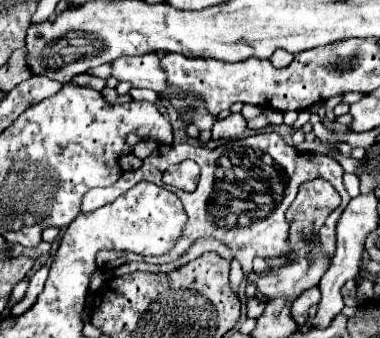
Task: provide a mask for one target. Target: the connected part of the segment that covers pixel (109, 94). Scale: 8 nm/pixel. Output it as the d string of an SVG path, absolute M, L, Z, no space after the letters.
M105 86L103 90L101 90L101 94L103 94L103 98L109 102L109 104L121 104L121 102L129 102L131 100L131 94L117 94L115 92L115 88L109 88L109 86Z

